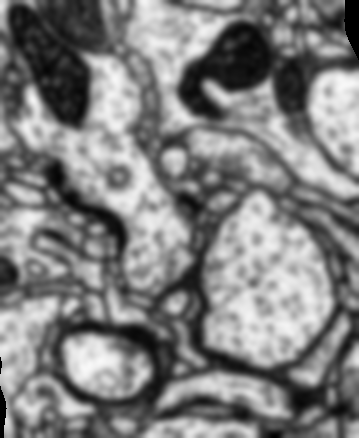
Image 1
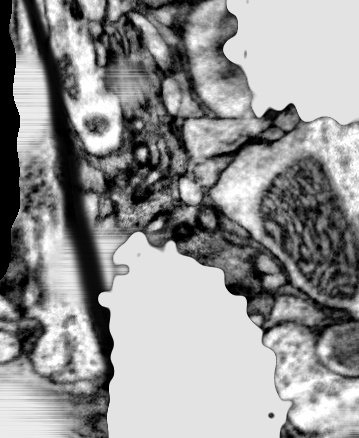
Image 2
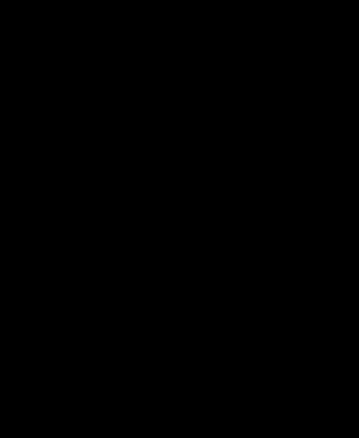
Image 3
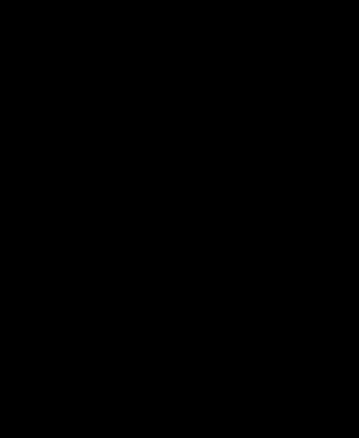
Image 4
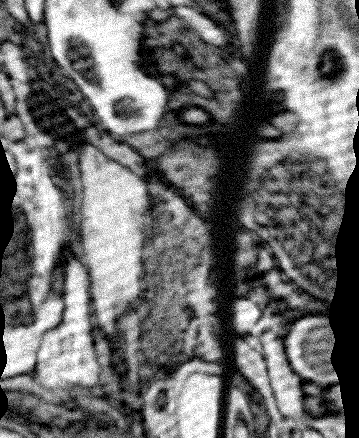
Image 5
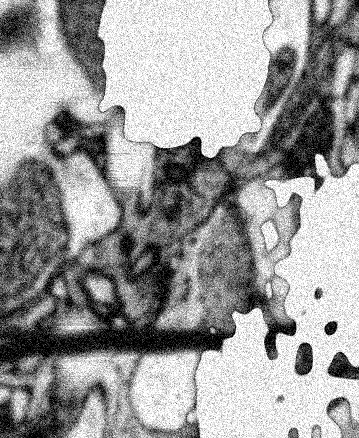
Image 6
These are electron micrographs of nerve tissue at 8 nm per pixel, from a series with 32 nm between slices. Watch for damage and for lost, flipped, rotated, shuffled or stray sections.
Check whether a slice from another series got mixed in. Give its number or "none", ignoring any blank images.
1

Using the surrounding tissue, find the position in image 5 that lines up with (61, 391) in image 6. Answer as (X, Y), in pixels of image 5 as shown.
(265, 420)

